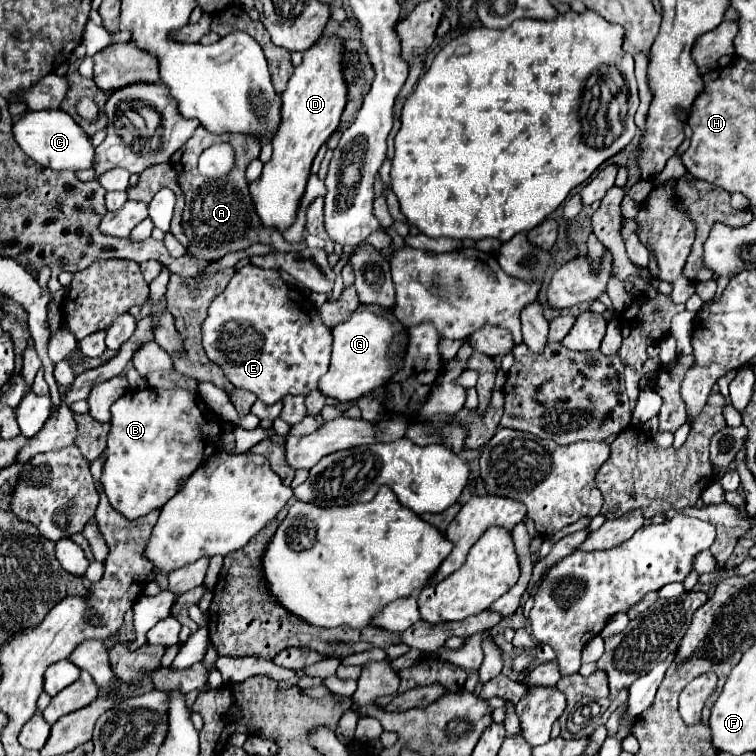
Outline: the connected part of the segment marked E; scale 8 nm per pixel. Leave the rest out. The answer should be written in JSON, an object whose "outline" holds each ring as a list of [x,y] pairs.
{"outline":[[[246,265],[242,267],[240,271],[236,271],[236,275],[230,279],[226,291],[222,291],[222,295],[218,295],[218,299],[214,299],[214,303],[210,305],[210,311],[208,311],[208,317],[206,321],[202,323],[202,345],[204,345],[204,351],[206,355],[222,367],[226,379],[236,385],[238,389],[246,389],[246,391],[252,391],[260,401],[268,403],[268,405],[274,405],[276,401],[282,401],[286,395],[308,395],[310,391],[318,389],[318,379],[328,371],[328,363],[330,363],[330,351],[332,351],[332,333],[330,329],[324,327],[317,310],[308,303],[308,301],[296,301],[292,299],[290,295],[290,287],[282,281],[280,273],[276,269],[262,269],[262,267],[256,267],[256,265]]]}

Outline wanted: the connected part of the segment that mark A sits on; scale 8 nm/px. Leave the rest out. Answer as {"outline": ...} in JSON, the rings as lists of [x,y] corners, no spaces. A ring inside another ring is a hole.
{"outline":[[[198,127],[196,133],[174,155],[172,163],[180,175],[178,177],[180,189],[186,199],[186,207],[184,207],[184,215],[182,215],[182,229],[190,241],[188,255],[194,255],[196,259],[212,263],[212,261],[222,259],[228,253],[244,251],[254,243],[266,243],[274,251],[282,251],[282,253],[296,251],[300,247],[300,245],[286,243],[284,237],[278,235],[278,231],[266,231],[266,227],[262,227],[262,223],[254,211],[254,203],[248,193],[248,181],[244,177],[244,169],[246,169],[246,163],[250,163],[258,155],[260,155],[260,139],[258,137],[244,135],[244,133],[220,133],[218,135],[204,127]],[[218,141],[232,141],[234,151],[236,151],[236,167],[230,175],[224,177],[224,181],[206,181],[206,177],[202,177],[198,173],[198,157],[206,147],[210,147],[212,143],[218,143]]]}

